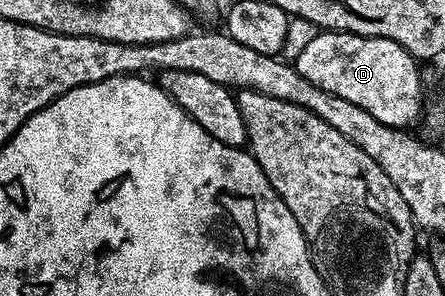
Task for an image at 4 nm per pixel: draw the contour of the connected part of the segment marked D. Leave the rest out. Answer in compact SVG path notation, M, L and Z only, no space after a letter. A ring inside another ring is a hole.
M319 32L303 49L301 56L294 58L293 65L301 76L305 76L305 80L317 84L317 88L333 96L341 96L341 100L349 100L349 104L357 104L357 108L365 108L365 112L369 112L373 120L381 120L381 124L407 128L410 127L410 122L419 118L419 97L425 94L420 85L419 67L416 59L393 40L366 38L360 34L342 32Z

